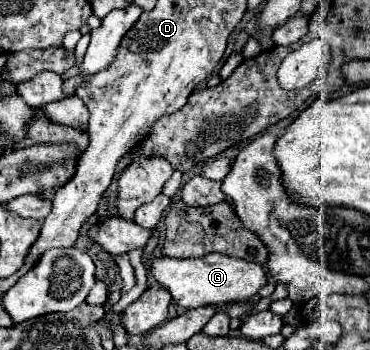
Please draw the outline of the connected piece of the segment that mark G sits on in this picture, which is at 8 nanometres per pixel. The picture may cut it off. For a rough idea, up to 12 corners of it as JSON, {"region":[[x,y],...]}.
{"region":[[225,254],[157,258],[153,278],[185,310],[251,300],[261,264]]}

